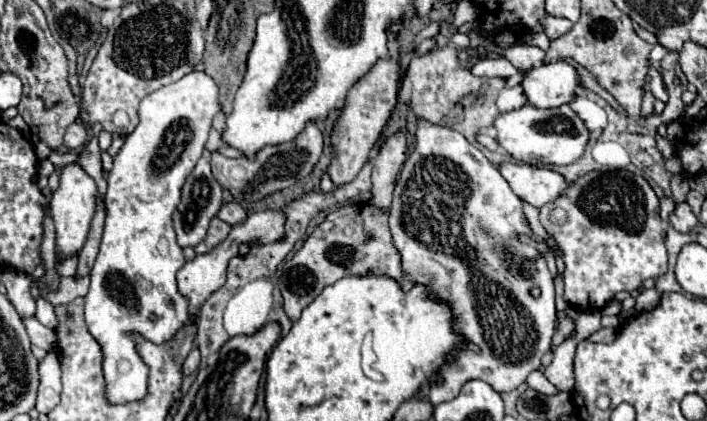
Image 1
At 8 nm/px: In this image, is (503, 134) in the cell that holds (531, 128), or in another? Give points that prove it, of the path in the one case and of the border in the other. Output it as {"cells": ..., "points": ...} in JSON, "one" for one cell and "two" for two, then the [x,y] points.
{"cells":"one","points":[[516,130]]}

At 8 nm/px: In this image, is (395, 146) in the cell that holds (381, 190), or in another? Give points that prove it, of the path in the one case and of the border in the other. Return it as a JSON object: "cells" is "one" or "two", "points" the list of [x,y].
{"cells":"one","points":[[385,166]]}

